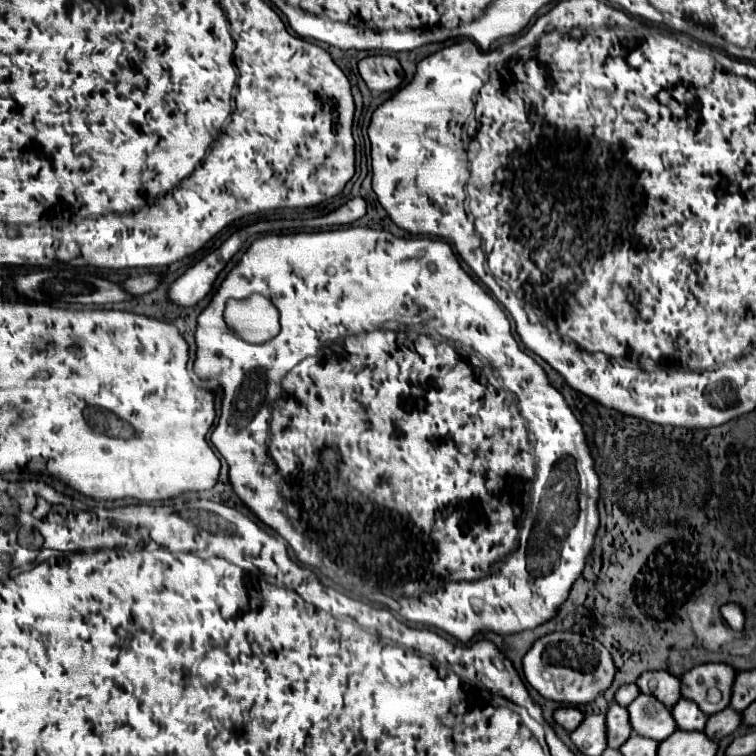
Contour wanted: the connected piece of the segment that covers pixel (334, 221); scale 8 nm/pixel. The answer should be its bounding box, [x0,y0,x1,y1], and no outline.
[326,198,366,226]

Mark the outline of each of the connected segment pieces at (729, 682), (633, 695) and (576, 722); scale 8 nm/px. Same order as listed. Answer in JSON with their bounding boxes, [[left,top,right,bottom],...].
[[682,664,736,714],[616,684,640,706],[554,706,584,732]]

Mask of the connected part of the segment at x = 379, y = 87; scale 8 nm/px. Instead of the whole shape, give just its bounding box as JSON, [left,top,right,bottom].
[358,56,404,92]

